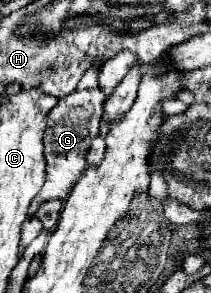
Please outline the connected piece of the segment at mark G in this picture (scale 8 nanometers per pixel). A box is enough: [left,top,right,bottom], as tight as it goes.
[29,69,105,215]

